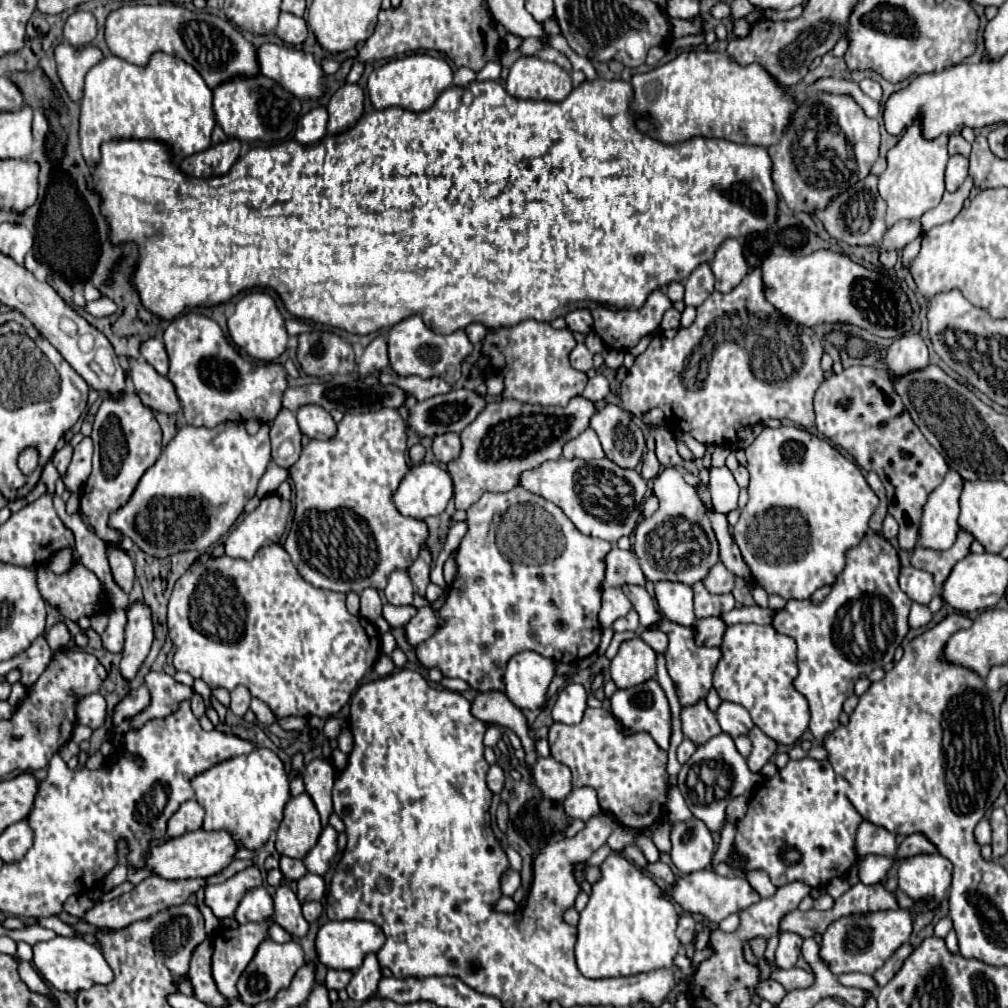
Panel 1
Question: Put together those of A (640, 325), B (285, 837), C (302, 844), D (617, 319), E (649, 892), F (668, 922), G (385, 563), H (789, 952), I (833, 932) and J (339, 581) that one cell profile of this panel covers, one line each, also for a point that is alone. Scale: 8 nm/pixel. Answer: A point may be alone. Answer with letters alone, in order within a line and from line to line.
A D
B C
E F
G J
H
I

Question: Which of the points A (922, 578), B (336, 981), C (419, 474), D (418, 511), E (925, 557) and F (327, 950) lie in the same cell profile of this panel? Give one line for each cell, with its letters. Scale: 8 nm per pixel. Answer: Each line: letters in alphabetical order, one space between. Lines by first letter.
A
B
C D
E
F

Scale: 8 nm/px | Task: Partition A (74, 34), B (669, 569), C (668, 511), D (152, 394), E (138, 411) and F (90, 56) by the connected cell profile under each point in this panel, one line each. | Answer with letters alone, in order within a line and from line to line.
A
B C
D
E
F

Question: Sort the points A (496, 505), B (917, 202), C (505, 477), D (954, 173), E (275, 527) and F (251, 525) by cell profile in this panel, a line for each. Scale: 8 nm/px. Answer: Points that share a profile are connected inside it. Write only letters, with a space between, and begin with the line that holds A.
A
B
C
D
E F

